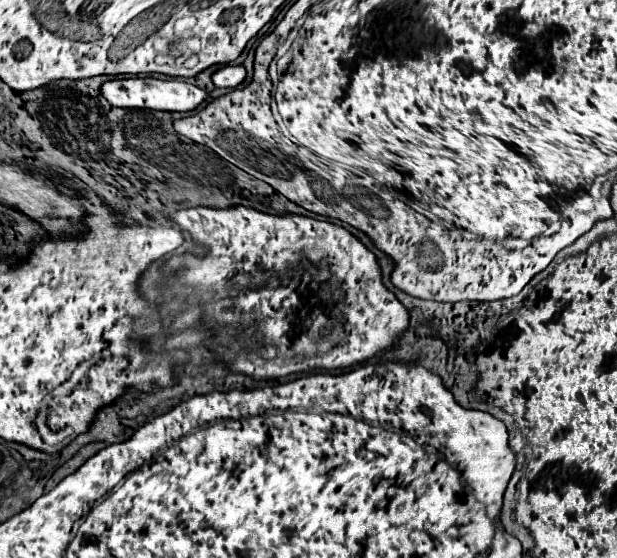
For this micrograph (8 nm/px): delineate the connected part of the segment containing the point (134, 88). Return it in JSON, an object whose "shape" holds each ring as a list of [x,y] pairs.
{"shape":[[[128,78],[128,80],[112,80],[102,86],[102,96],[120,108],[150,108],[164,112],[190,112],[196,110],[206,98],[208,92],[188,84],[184,80],[158,80],[158,78]]]}

